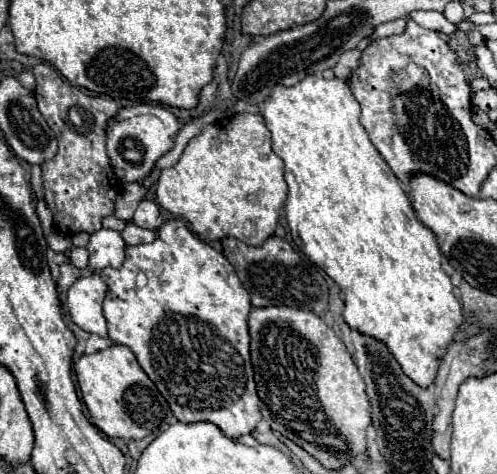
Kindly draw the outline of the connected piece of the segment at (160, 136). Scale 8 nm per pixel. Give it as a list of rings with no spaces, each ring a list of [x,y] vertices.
[[[141,103],[135,107],[121,109],[107,125],[107,155],[111,159],[113,171],[121,183],[135,183],[145,179],[157,159],[173,149],[173,141],[179,133],[177,117],[163,105]]]

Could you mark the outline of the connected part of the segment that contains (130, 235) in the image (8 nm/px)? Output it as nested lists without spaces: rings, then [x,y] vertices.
[[[129,223],[123,231],[121,231],[123,239],[127,245],[141,245],[141,243],[151,243],[155,241],[155,231],[151,229],[141,229],[135,223]]]

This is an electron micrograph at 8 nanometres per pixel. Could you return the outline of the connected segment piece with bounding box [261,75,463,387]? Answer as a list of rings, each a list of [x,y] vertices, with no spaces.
[[[307,75],[293,87],[277,85],[265,99],[261,115],[273,135],[273,151],[285,161],[289,185],[285,217],[294,243],[339,285],[345,295],[343,317],[347,325],[385,343],[403,373],[419,387],[429,387],[463,323],[463,307],[453,295],[451,277],[441,267],[443,255],[433,231],[417,219],[399,179],[371,143],[359,121],[361,107],[351,89],[337,77],[327,81]]]

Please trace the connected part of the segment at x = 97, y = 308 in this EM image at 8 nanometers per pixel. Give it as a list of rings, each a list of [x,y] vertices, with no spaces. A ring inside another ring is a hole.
[[[93,273],[89,277],[77,279],[67,297],[71,319],[87,333],[95,333],[99,337],[107,339],[107,325],[101,311],[101,303],[105,299],[107,285],[105,281]]]

